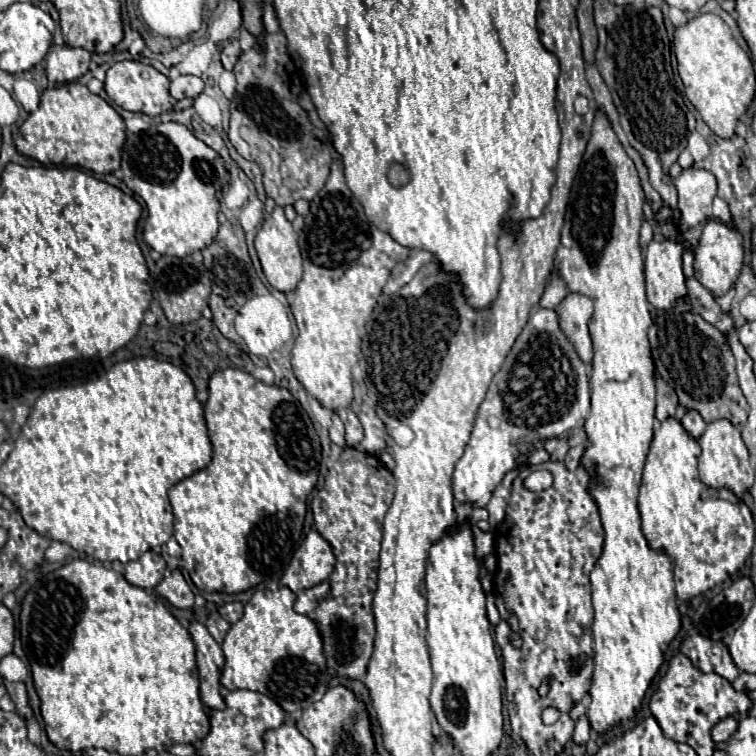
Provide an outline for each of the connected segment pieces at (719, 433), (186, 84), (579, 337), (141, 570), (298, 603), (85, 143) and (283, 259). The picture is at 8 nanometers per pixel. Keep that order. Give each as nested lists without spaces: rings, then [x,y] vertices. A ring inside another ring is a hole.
[[[727,420],[711,422],[707,424],[707,430],[699,438],[701,444],[701,456],[699,456],[699,480],[715,490],[727,488],[731,490],[737,498],[743,498],[745,492],[751,490],[753,486],[753,466],[749,460],[749,452],[741,440],[741,432],[737,426],[733,426]]]
[[[179,76],[171,82],[171,96],[175,100],[183,100],[183,98],[195,98],[197,94],[203,92],[203,80],[197,76]]]
[[[567,294],[565,300],[557,306],[561,330],[585,364],[593,362],[593,342],[587,328],[591,314],[593,314],[593,300],[581,294]]]
[[[151,550],[145,552],[143,556],[139,556],[139,560],[125,564],[127,582],[137,588],[143,588],[143,590],[153,590],[161,582],[163,572],[165,572],[163,556],[151,552]]]
[[[301,590],[299,594],[297,594],[297,600],[295,600],[295,612],[299,612],[299,614],[311,614],[313,610],[315,610],[315,606],[317,606],[317,602],[315,602],[315,598],[311,598],[305,590]]]
[[[69,82],[55,88],[47,88],[41,94],[39,108],[31,112],[29,118],[19,126],[18,132],[13,136],[13,146],[19,154],[39,160],[45,166],[77,166],[95,174],[109,174],[119,168],[125,132],[127,130],[123,118],[101,96],[91,94],[81,82]]]
[[[275,206],[275,210],[271,212],[271,218],[265,220],[261,230],[257,232],[255,250],[261,260],[267,282],[279,292],[285,292],[285,294],[293,292],[297,288],[297,284],[301,282],[303,262],[301,262],[301,252],[299,252],[299,244],[297,244],[297,234],[295,234],[291,222],[285,218],[281,206]]]

